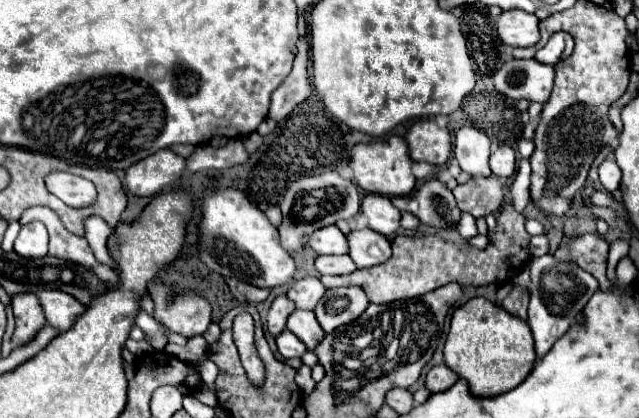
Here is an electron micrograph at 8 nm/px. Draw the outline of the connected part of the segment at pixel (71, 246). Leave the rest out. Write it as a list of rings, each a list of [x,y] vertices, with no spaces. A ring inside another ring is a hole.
[[[28,208],[20,216],[19,223],[24,225],[33,220],[44,222],[46,228],[48,228],[48,234],[50,234],[50,252],[48,254],[50,256],[64,258],[64,260],[70,260],[70,262],[78,262],[82,266],[88,266],[104,282],[110,282],[110,284],[119,282],[118,276],[108,266],[100,264],[94,258],[94,254],[92,254],[92,250],[90,250],[90,246],[88,246],[88,242],[86,242],[84,236],[68,234],[68,230],[62,226],[62,222],[56,216],[56,212],[52,212],[50,208]]]

